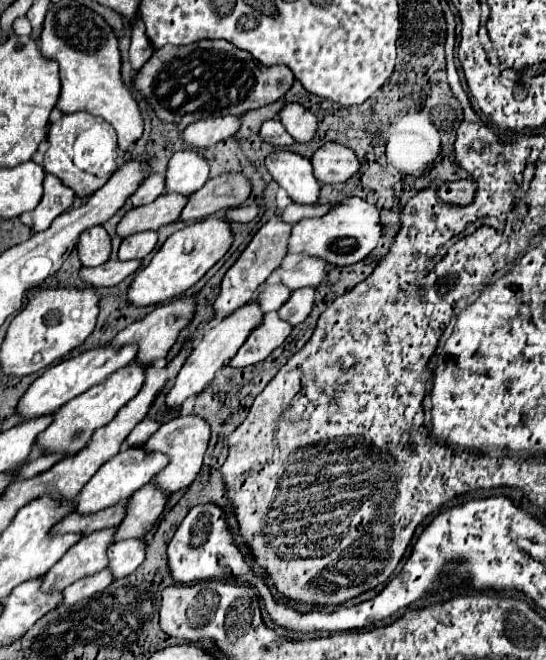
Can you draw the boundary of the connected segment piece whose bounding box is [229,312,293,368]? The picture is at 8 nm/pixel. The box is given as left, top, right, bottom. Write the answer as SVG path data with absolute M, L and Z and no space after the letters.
M269 312L265 316L267 320L263 320L263 324L255 332L251 332L247 344L243 344L243 348L239 348L239 352L235 354L235 360L231 360L231 368L245 368L263 362L291 334L293 326L281 320L277 312Z

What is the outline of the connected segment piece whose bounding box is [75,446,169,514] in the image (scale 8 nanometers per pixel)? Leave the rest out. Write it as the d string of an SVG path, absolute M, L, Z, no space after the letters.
M125 448L121 450L117 456L113 456L111 460L107 460L97 472L95 476L83 486L83 490L77 496L77 506L75 512L81 514L93 514L99 512L103 508L109 508L111 504L117 504L119 500L129 498L131 494L135 494L141 486L145 486L147 482L151 482L157 472L161 472L167 464L169 464L169 456L163 452L143 452L145 448Z

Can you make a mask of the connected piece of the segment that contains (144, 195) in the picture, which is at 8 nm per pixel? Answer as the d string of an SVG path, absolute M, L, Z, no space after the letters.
M151 174L131 196L131 202L133 206L145 206L145 204L151 204L163 192L165 192L165 174Z

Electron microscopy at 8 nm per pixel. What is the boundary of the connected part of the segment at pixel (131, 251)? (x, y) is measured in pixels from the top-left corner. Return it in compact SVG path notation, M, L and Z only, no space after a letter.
M145 230L131 234L123 238L119 246L119 260L141 260L145 258L157 244L157 232L155 230Z

